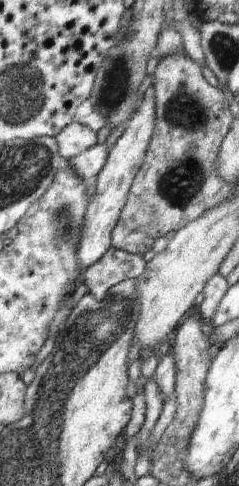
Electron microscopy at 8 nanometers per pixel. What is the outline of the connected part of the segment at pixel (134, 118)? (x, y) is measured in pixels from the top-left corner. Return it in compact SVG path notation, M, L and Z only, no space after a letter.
M150 86L139 103L136 112L130 117L128 127L111 146L106 165L97 175L98 185L95 194L90 197L84 216L81 238L77 247L79 272L82 273L100 259L111 246L111 233L118 223L120 212L126 203L134 176L145 160L145 155L154 133L155 126L155 89Z

